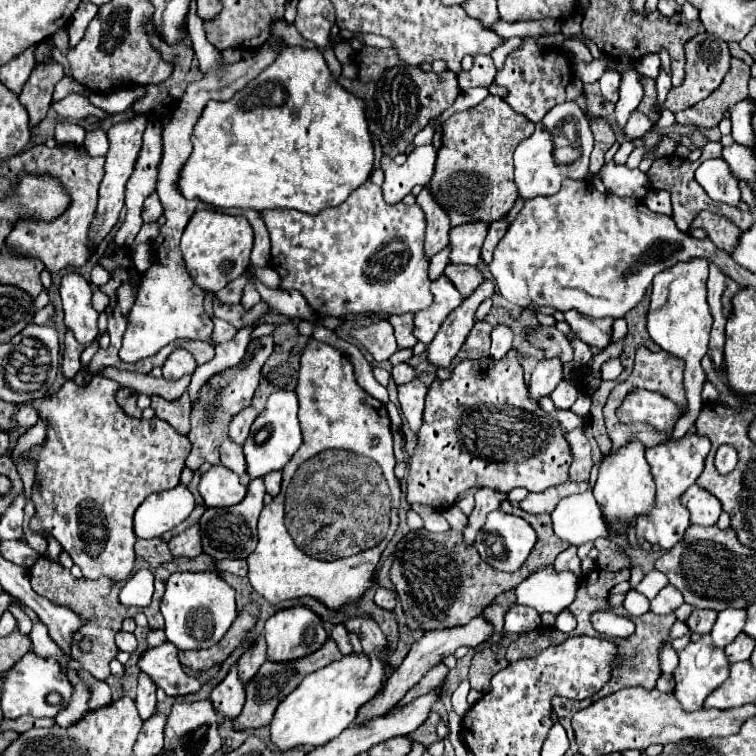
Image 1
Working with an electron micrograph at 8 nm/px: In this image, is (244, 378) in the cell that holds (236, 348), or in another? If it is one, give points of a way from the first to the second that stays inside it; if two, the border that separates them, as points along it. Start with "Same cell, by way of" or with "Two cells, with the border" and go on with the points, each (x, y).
Two cells, with the border (193, 405), (197, 404), (203, 385), (213, 375), (217, 375), (222, 370), (239, 366)

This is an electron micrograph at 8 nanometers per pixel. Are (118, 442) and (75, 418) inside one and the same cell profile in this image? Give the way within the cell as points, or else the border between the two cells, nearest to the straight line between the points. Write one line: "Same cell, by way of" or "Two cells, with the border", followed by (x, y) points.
Same cell, by way of (113, 444)

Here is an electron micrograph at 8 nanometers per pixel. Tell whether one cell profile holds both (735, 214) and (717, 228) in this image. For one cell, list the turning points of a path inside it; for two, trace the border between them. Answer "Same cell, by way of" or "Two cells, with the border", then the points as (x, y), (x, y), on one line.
Two cells, with the border (691, 229), (692, 220), (701, 211), (707, 210), (731, 219), (741, 229), (742, 233)

